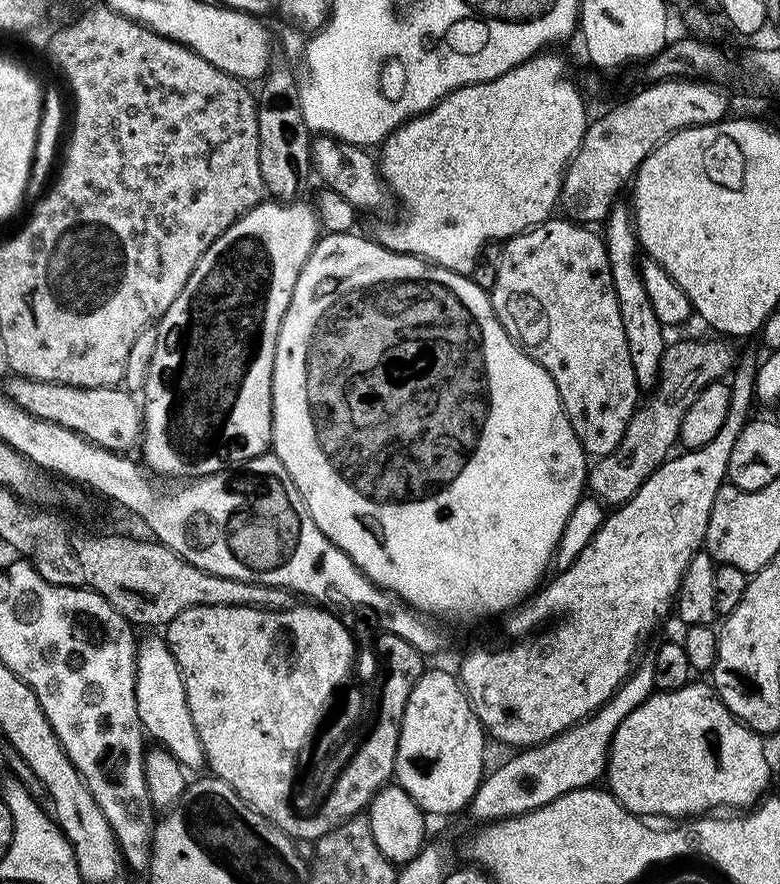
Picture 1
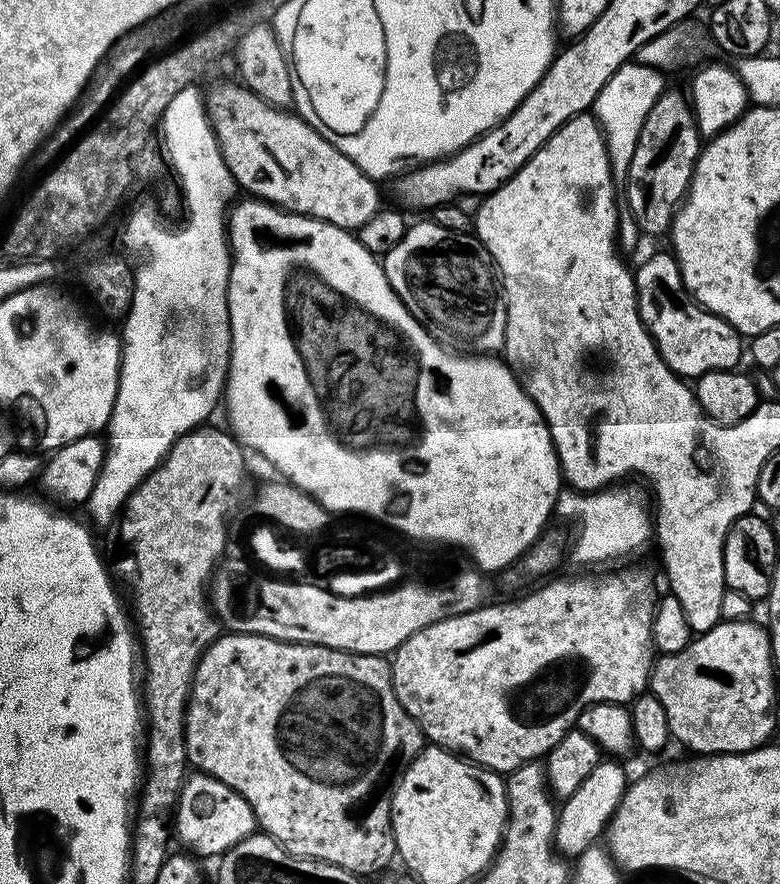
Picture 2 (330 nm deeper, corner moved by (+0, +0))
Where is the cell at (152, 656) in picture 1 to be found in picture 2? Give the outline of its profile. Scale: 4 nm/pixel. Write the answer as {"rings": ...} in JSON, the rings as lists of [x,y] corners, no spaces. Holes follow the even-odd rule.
{"rings":[[[193,771],[184,781],[180,789],[178,803],[174,809],[174,832],[180,835],[184,844],[193,848],[197,857],[213,856],[219,858],[238,842],[253,835],[258,825],[256,815],[251,806],[233,788],[208,776],[205,772]]]}

